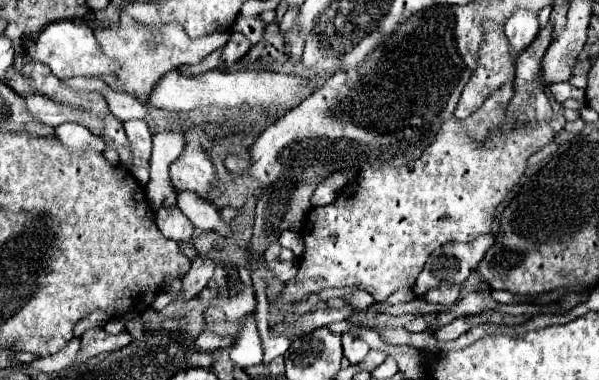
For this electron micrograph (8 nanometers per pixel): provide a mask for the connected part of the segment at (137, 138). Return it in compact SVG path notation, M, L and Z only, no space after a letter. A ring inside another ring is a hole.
M127 120L123 122L127 140L131 144L131 168L129 172L135 176L139 184L149 182L149 158L151 158L151 132L143 120Z

